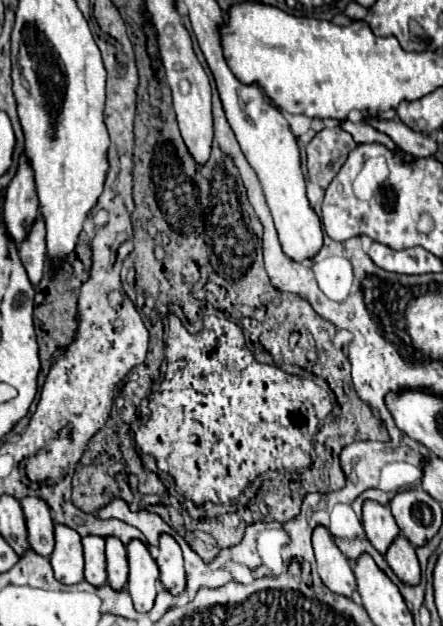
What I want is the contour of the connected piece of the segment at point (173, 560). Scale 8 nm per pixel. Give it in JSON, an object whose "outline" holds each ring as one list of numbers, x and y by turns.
{"outline":[[163,534,159,540,159,572,161,572,161,582,167,588,167,592,171,592,173,596,179,596,181,592,185,592,187,588,187,580,185,580,185,568,183,568,183,554,179,544]]}

